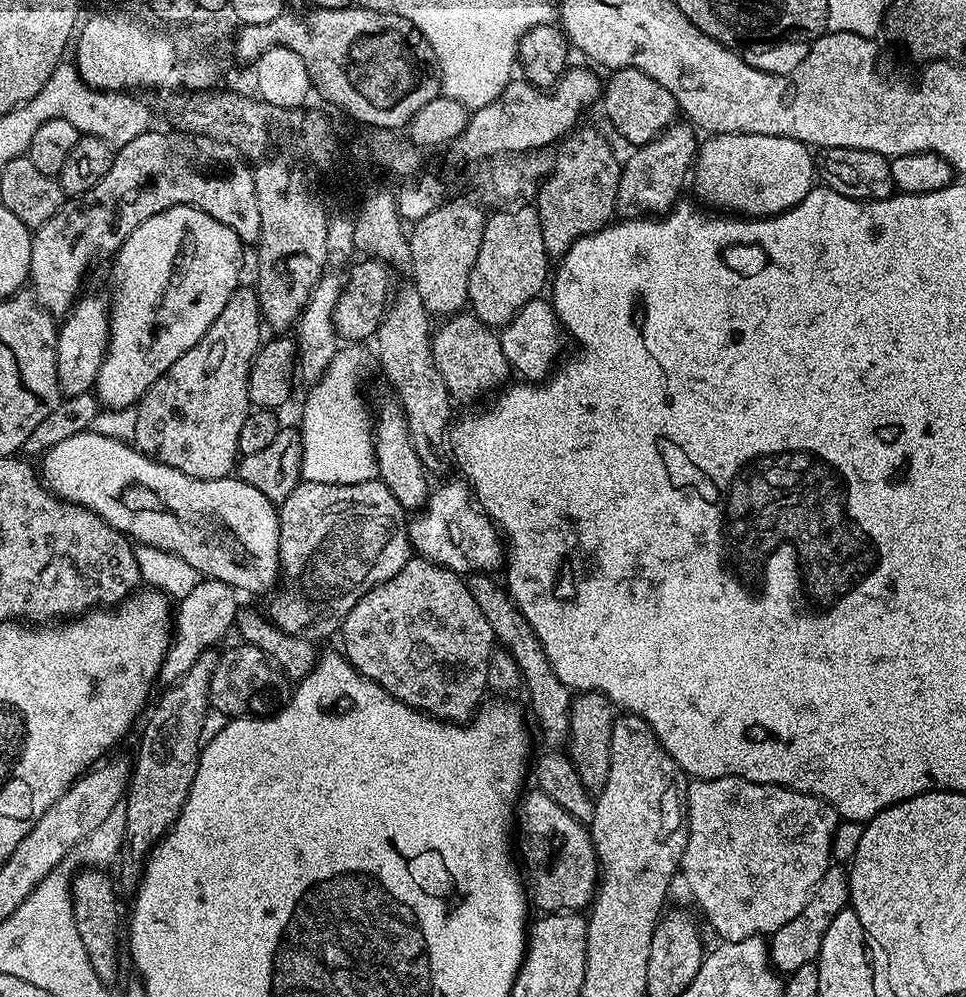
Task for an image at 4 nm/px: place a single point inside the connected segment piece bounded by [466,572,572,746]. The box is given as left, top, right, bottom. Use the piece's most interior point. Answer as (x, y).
(551, 701)

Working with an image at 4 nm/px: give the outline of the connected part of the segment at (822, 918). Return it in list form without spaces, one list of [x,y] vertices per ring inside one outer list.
[[[836,866],[829,867],[828,872],[822,874],[822,878],[814,886],[806,906],[802,906],[800,913],[771,933],[768,958],[777,973],[793,972],[798,970],[798,966],[811,964],[819,957],[822,938],[826,938],[826,930],[830,930],[830,922],[838,918],[842,909],[849,907],[848,878],[849,873],[845,869],[843,872]]]

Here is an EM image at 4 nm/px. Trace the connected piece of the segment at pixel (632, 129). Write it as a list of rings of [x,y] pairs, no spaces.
[[[617,68],[611,73],[612,76],[602,88],[602,105],[604,104],[604,112],[608,115],[610,123],[616,127],[616,132],[624,140],[629,140],[632,146],[639,146],[650,142],[655,136],[665,132],[669,124],[677,119],[678,109],[676,107],[676,99],[670,94],[670,90],[666,90],[666,86],[658,86],[658,82],[654,82],[654,78],[650,78],[646,74],[642,74],[642,70],[637,68]]]

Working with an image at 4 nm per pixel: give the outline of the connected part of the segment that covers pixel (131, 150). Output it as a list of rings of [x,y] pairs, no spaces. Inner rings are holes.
[[[181,130],[156,131],[138,134],[138,138],[126,142],[126,146],[115,149],[112,169],[106,178],[86,194],[65,199],[58,214],[35,229],[28,271],[30,292],[36,303],[53,318],[63,318],[72,311],[74,301],[81,295],[80,283],[92,259],[107,244],[119,245],[122,238],[146,222],[146,218],[167,208],[190,204],[233,228],[245,245],[255,245],[259,241],[262,218],[258,214],[258,194],[254,194],[256,178],[253,169],[247,163],[239,162],[221,176],[203,176],[196,172],[200,167],[234,163],[238,160],[235,149],[214,138],[189,135]],[[156,172],[168,172],[168,180]]]

